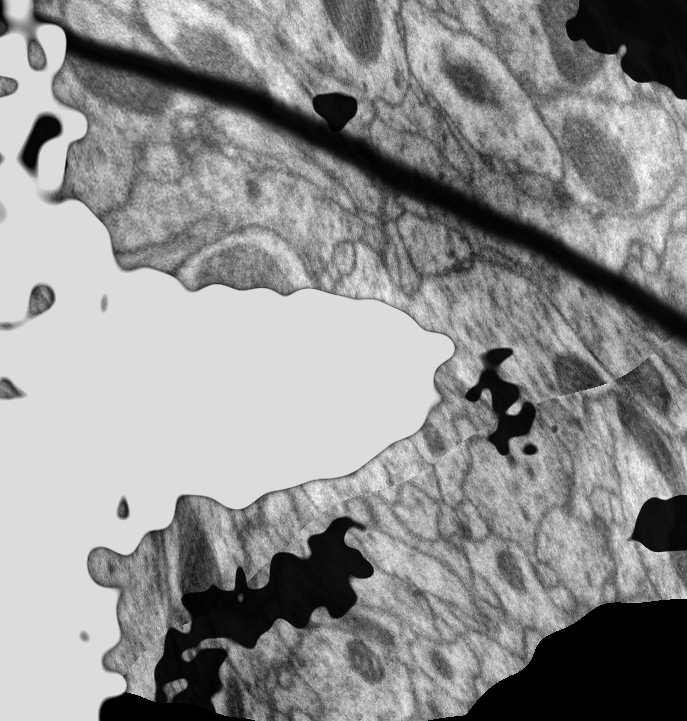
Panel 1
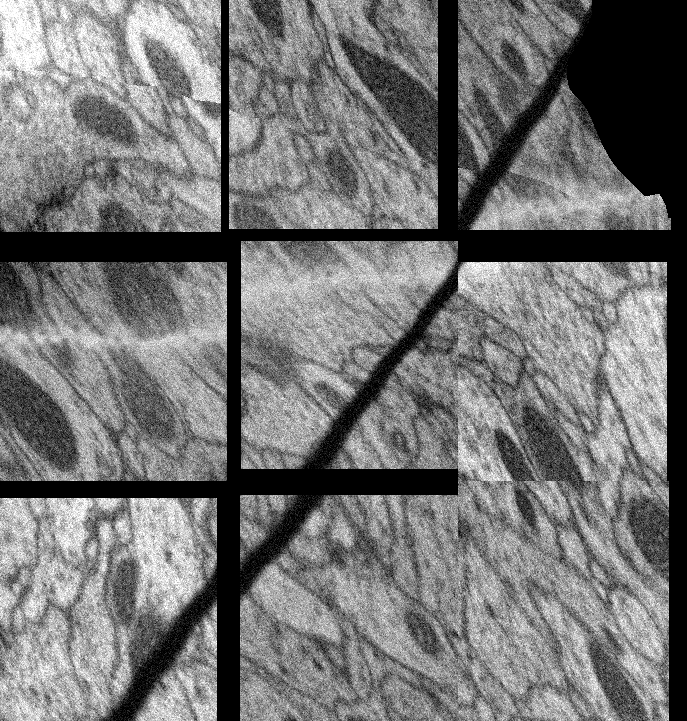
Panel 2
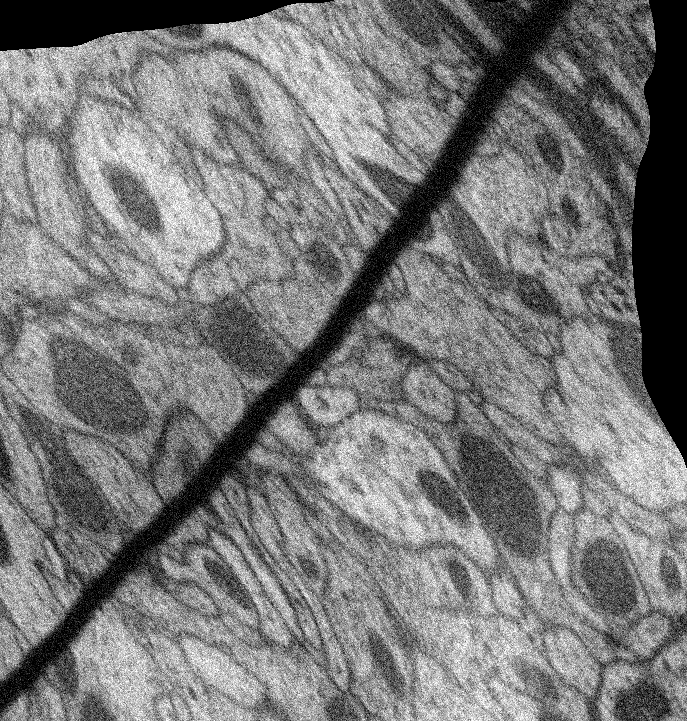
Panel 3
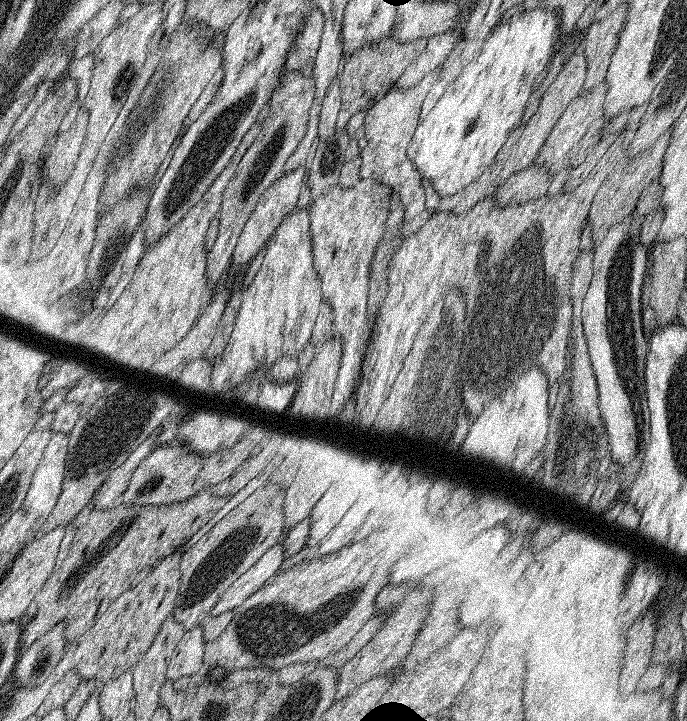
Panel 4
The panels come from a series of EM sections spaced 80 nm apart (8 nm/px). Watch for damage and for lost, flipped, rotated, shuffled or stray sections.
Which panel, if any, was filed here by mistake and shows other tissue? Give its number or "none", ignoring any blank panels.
none

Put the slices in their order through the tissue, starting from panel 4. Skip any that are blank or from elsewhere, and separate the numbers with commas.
4, 3, 2, 1

